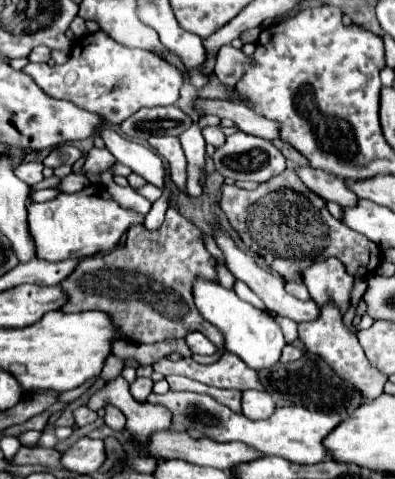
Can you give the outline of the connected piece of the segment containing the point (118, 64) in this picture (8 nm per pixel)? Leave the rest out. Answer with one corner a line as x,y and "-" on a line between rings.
102,30
78,38
66,64
48,66
30,62
24,72
32,76
48,96
74,102
78,108
94,112
112,124
124,122
144,106
174,104
182,86
182,74
178,74
168,62
162,62
162,58
146,50
126,48

